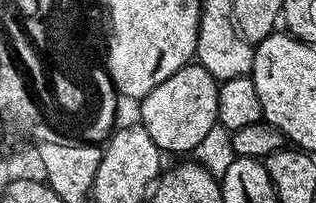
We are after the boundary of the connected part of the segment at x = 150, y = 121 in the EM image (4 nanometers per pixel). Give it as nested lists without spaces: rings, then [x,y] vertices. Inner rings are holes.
[[[191,64],[180,68],[164,84],[156,84],[146,98],[141,99],[142,121],[140,125],[157,144],[159,150],[170,154],[189,155],[208,136],[218,122],[219,81],[203,66]]]

